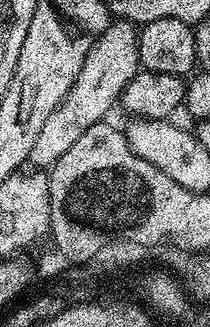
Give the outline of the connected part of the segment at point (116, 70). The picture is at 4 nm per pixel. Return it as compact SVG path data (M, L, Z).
M128 21L108 22L105 33L101 33L89 49L81 65L81 73L77 73L77 81L73 81L63 103L53 109L53 113L49 113L41 133L37 133L37 141L33 141L31 150L30 166L35 169L49 169L58 159L65 157L67 150L79 140L85 129L108 118L111 106L120 102L125 85L129 85L129 81L139 70L136 24Z

